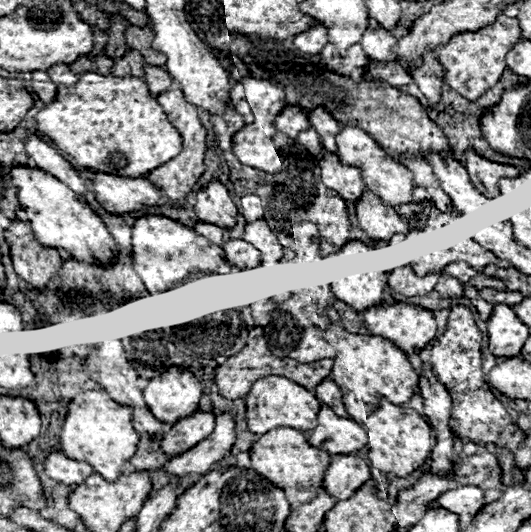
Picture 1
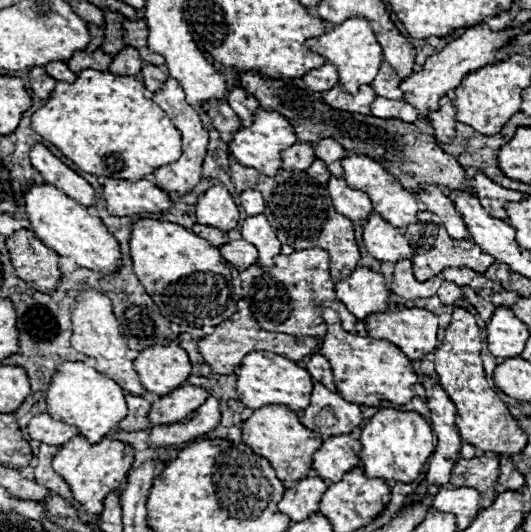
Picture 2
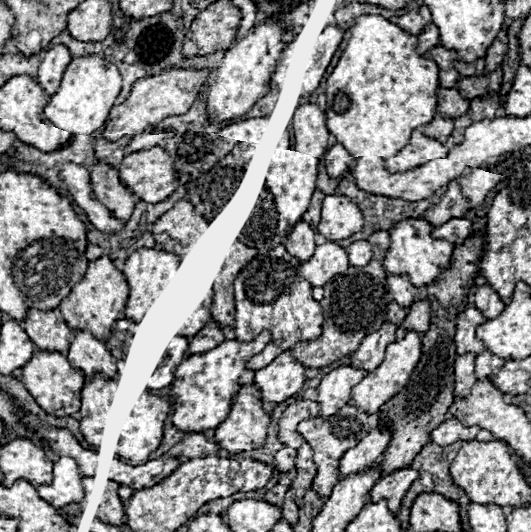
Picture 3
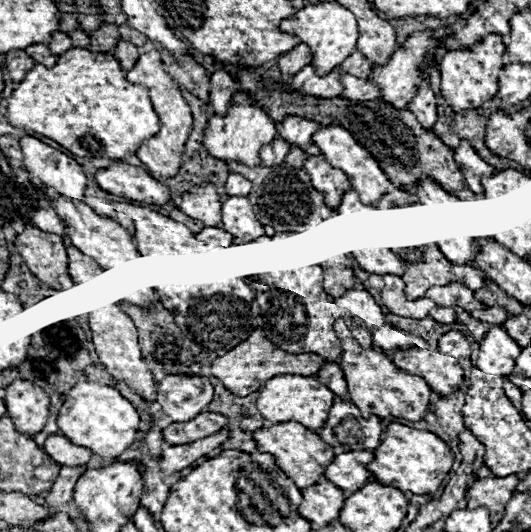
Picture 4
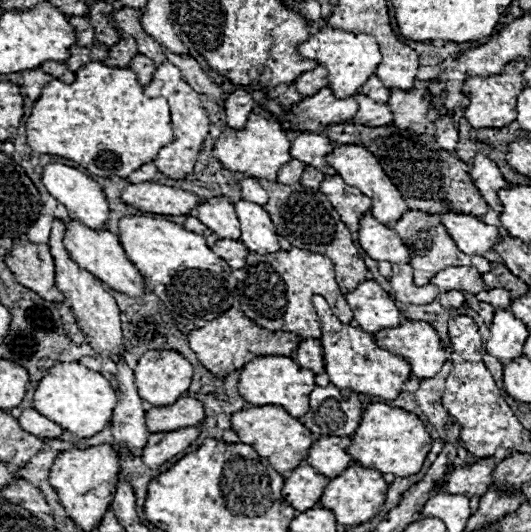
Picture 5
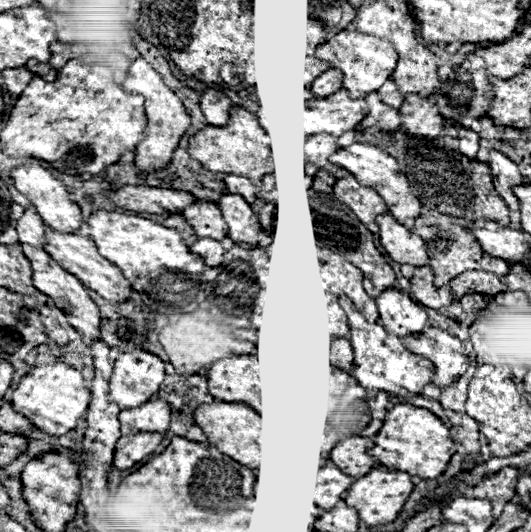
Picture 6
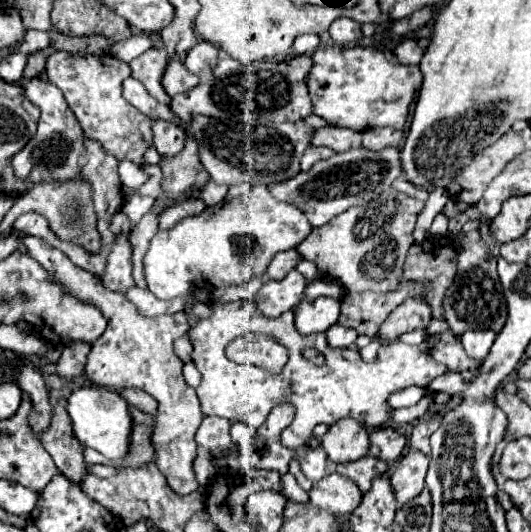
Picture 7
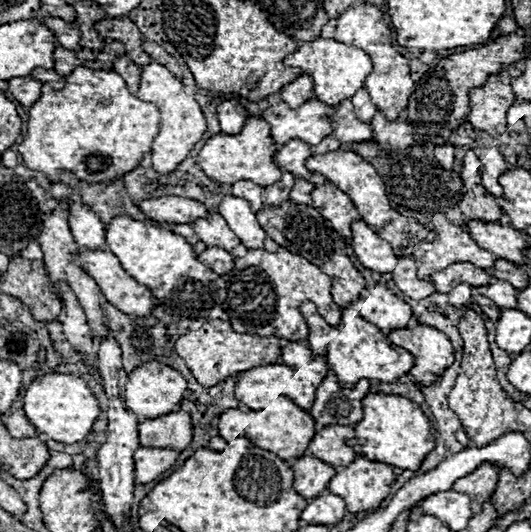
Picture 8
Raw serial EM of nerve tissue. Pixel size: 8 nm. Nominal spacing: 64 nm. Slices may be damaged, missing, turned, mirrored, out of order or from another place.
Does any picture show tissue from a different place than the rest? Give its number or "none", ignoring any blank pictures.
7

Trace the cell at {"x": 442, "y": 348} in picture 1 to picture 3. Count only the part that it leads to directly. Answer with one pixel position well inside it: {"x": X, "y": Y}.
{"x": 153, "y": 513}

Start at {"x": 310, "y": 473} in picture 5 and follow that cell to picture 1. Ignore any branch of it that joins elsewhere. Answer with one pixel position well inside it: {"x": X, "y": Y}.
{"x": 304, "y": 522}

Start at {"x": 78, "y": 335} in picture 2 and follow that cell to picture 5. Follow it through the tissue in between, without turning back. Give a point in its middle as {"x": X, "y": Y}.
{"x": 97, "y": 314}

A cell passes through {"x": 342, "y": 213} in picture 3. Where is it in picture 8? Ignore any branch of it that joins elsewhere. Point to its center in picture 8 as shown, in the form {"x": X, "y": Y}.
{"x": 214, "y": 231}

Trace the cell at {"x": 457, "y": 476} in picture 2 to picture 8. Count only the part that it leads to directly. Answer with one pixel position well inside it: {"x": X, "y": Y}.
{"x": 480, "y": 484}

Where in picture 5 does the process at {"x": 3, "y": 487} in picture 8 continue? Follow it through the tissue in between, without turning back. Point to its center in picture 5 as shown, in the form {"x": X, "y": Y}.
{"x": 27, "y": 496}

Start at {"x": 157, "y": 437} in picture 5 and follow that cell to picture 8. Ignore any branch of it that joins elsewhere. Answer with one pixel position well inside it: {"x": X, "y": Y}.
{"x": 151, "y": 464}

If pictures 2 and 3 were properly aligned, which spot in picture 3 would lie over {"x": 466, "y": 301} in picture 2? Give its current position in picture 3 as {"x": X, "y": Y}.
{"x": 281, "y": 475}

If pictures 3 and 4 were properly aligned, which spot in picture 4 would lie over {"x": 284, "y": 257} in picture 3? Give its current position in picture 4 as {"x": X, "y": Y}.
{"x": 269, "y": 297}

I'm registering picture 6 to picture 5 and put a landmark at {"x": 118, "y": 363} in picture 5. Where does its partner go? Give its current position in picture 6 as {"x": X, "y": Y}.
{"x": 98, "y": 362}

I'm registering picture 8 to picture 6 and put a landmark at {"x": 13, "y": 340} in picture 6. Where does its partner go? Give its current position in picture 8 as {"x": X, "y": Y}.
{"x": 20, "y": 349}

